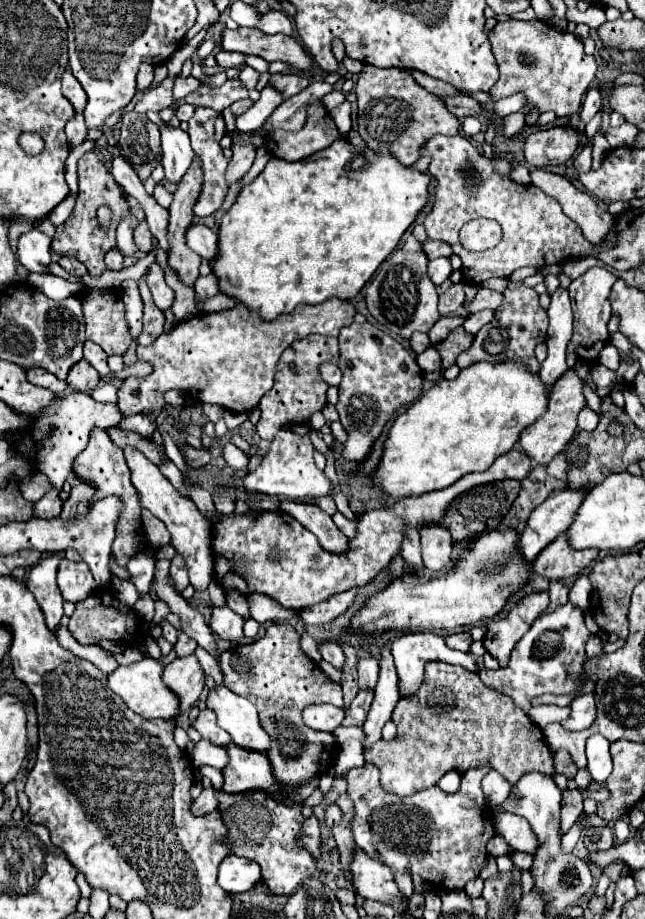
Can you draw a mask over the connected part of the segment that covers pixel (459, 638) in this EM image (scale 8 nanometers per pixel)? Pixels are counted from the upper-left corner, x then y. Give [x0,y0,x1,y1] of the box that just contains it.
[445,631,473,653]

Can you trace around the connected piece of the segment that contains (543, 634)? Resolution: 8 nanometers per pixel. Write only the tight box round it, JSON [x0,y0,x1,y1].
[479,603,595,713]

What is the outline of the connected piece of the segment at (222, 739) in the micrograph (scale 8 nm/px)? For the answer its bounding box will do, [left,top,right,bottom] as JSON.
[193,709,231,747]

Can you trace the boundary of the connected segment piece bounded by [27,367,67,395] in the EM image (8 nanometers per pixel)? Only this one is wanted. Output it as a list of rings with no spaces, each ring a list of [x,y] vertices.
[[[33,367],[27,371],[27,379],[39,387],[45,387],[49,391],[53,391],[55,395],[61,395],[63,391],[67,391],[67,383],[57,379],[53,373],[45,371],[45,369],[39,369],[39,367]]]

